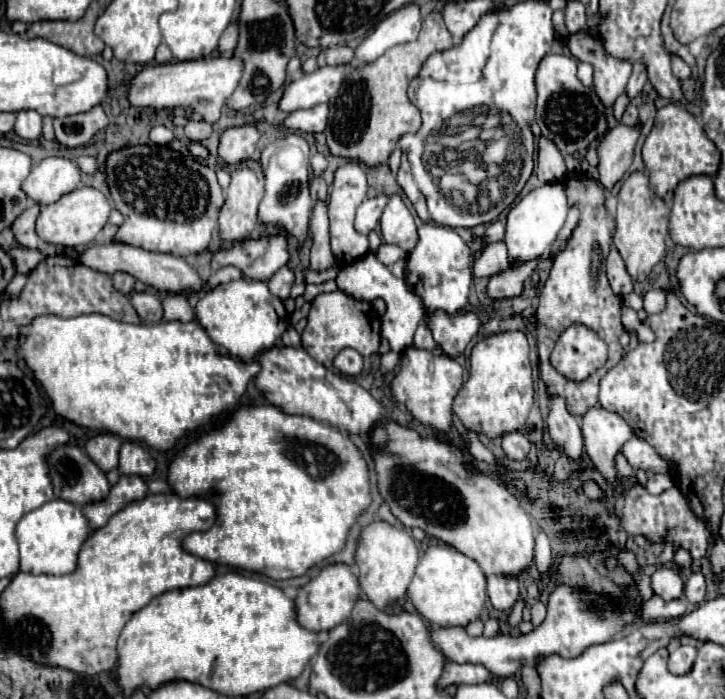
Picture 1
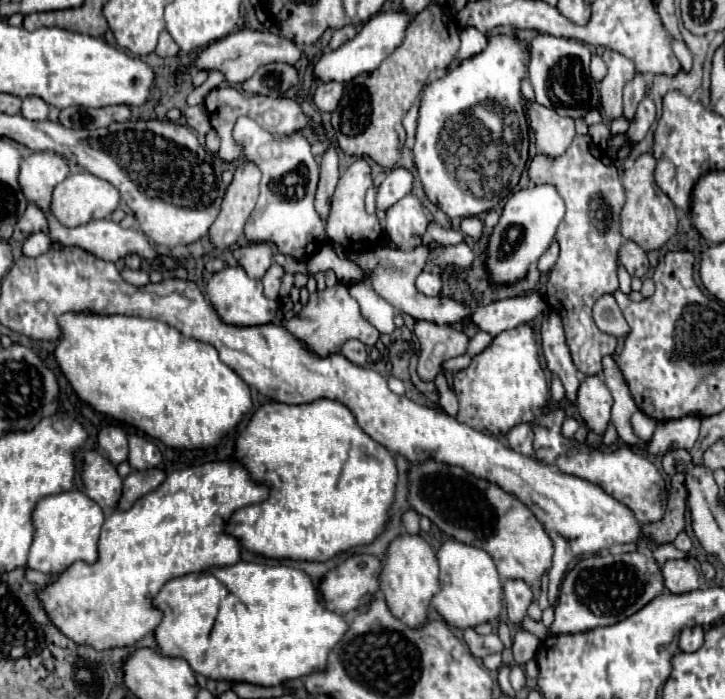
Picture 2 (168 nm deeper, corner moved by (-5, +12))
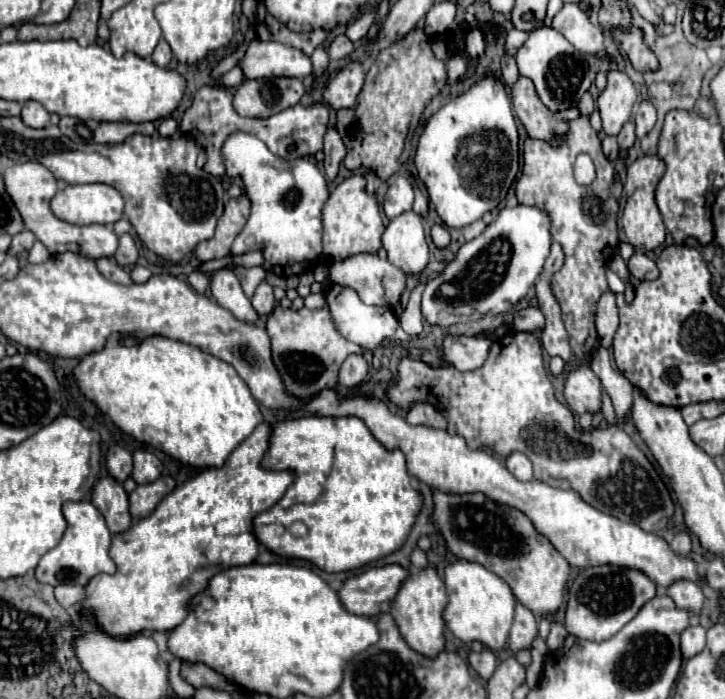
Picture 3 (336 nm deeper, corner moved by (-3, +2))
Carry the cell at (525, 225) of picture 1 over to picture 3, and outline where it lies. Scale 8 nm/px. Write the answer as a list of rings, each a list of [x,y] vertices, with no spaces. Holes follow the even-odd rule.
[[[514,206],[514,208],[502,208],[498,218],[486,226],[486,230],[460,246],[454,260],[450,260],[442,274],[428,280],[422,292],[422,316],[432,326],[450,326],[460,324],[468,320],[476,320],[480,316],[486,316],[488,312],[504,312],[508,306],[518,304],[528,290],[534,286],[536,276],[544,268],[544,262],[550,254],[550,218],[546,212],[532,208],[532,206]]]

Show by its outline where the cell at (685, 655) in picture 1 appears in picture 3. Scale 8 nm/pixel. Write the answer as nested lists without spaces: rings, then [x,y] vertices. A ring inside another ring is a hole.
[[[692,624],[682,634],[682,654],[684,658],[696,656],[706,644],[706,630],[700,624]]]

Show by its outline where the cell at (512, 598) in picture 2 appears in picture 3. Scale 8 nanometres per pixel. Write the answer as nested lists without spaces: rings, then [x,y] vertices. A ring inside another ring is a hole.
[[[518,604],[516,606],[516,618],[514,618],[514,624],[512,624],[512,630],[510,630],[510,638],[508,638],[508,646],[510,650],[516,654],[524,648],[532,648],[532,640],[538,636],[538,624],[534,620],[534,614]]]

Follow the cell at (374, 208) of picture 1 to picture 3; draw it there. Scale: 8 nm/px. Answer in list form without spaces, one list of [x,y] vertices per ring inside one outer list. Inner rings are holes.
[[[394,174],[390,180],[390,186],[388,186],[384,204],[382,204],[384,214],[392,220],[392,218],[400,216],[402,212],[412,210],[412,204],[414,204],[414,192],[412,192],[408,178],[404,174]]]

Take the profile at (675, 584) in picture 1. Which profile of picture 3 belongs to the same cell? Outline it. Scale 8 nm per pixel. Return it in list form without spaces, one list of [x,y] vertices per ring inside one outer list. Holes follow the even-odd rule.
[[[678,580],[672,586],[668,586],[666,594],[670,594],[670,598],[674,600],[674,604],[680,610],[688,610],[692,614],[692,618],[698,618],[698,614],[702,612],[702,604],[704,604],[704,596],[698,584],[690,582],[690,580]]]

